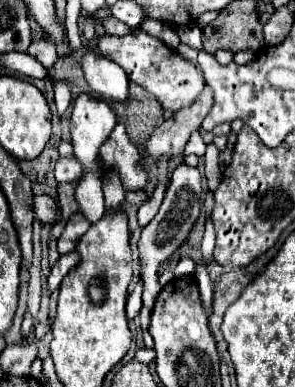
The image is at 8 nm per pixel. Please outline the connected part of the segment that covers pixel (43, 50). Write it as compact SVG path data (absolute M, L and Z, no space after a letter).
M39 39L39 41L33 41L27 49L29 55L33 55L47 71L51 71L57 63L57 51L55 51L55 43L49 41L49 39Z

